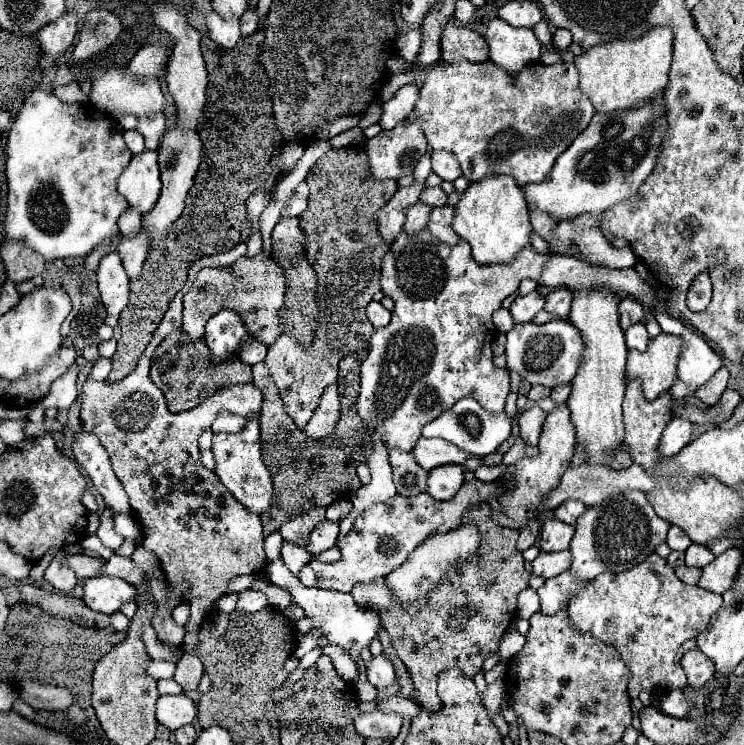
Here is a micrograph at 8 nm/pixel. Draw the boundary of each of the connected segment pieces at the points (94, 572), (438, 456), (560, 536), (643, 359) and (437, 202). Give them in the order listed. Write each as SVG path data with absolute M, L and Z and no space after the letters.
M73 555L67 559L69 567L77 573L79 579L91 579L91 577L99 577L101 575L101 567L105 567L103 559L95 559L89 555Z
M423 437L415 445L413 455L425 471L431 471L433 467L449 465L449 463L465 465L465 461L471 459L469 453L461 451L459 447L453 447L453 443L449 443L445 439L423 439Z
M551 519L545 521L545 525L541 527L541 541L539 541L539 549L541 551L565 551L569 549L569 543L575 535L575 527L573 525L565 525L559 519Z
M657 335L649 341L645 353L629 351L625 379L639 379L645 401L655 401L677 379L677 359L683 349L683 341L673 335Z
M427 187L421 193L421 201L427 203L429 207L443 207L443 205L447 205L447 195L443 193L441 187Z

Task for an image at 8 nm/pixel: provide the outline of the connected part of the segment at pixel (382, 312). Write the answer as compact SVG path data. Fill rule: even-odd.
M371 301L369 307L367 307L367 319L371 321L371 325L375 329L381 329L381 327L387 327L389 321L391 321L391 313L377 301Z

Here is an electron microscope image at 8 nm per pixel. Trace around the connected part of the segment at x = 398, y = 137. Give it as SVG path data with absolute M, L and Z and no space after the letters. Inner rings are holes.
M407 119L399 123L391 131L381 131L377 137L365 141L365 151L369 155L369 165L371 165L371 175L375 179L401 179L405 175L411 175L417 161L425 155L427 151L427 139L421 123L417 119Z

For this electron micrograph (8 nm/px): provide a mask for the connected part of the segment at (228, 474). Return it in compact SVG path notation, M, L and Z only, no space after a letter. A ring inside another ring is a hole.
M249 415L247 423L237 433L215 433L211 451L215 455L215 473L231 495L249 511L261 515L269 509L273 497L273 477L263 461L261 437L259 437L259 415Z

